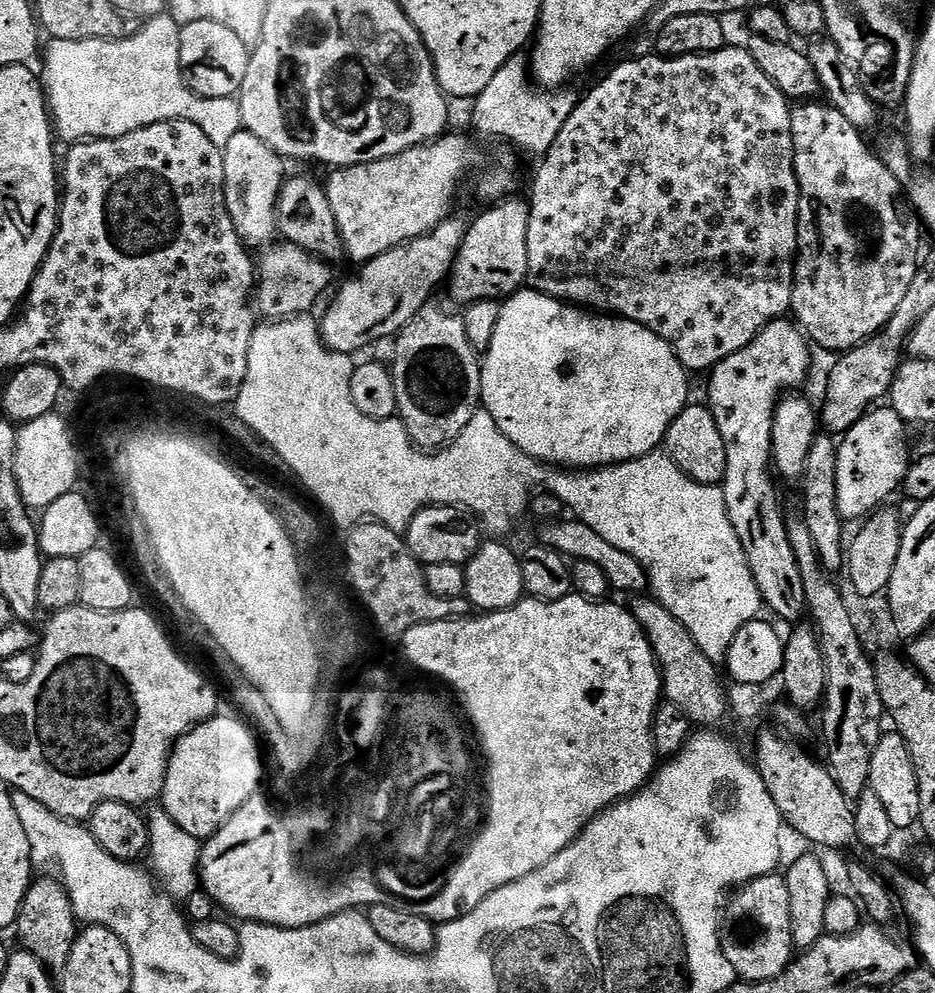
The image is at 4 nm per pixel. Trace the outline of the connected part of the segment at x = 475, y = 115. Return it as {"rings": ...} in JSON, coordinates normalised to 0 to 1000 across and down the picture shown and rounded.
{"rings":[[[564,55],[547,56],[541,66],[528,75],[520,91],[508,97],[504,106],[505,125],[516,136],[526,141],[544,141],[550,148],[570,153],[573,159],[578,159],[588,151],[593,139],[597,139],[597,131],[601,131],[605,119],[610,119],[616,110],[615,96],[599,96],[603,95],[591,95],[567,83],[567,60]]]}

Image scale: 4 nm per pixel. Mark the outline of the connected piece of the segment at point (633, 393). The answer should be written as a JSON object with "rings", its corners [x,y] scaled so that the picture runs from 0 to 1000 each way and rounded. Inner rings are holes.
{"rings":[[[557,292],[542,299],[535,307],[535,319],[528,332],[528,340],[516,359],[513,405],[517,414],[524,417],[528,430],[537,433],[537,437],[541,437],[541,441],[545,441],[545,445],[557,451],[569,463],[579,468],[596,467],[594,470],[599,473],[636,473],[652,471],[657,467],[668,467],[703,454],[711,446],[721,421],[725,421],[725,417],[729,417],[729,413],[738,406],[736,382],[737,376],[729,369],[729,365],[725,365],[723,353],[691,328],[677,322],[664,322],[653,316],[639,316],[579,294]]]}

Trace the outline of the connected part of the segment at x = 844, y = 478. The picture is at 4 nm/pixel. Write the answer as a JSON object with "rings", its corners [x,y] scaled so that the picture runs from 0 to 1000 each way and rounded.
{"rings":[[[939,409],[923,419],[895,448],[896,512],[904,525],[927,521],[956,493],[960,493],[971,475],[970,428],[952,409]]]}

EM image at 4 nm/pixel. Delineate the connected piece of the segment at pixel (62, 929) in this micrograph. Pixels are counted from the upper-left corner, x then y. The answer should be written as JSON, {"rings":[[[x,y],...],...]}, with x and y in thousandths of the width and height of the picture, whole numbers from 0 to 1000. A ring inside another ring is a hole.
{"rings":[[[35,885],[34,891],[30,893],[30,905],[26,907],[26,913],[16,928],[15,939],[21,942],[21,947],[26,950],[22,952],[35,959],[48,975],[60,981],[67,980],[83,942],[83,927],[73,898],[63,885]]]}

